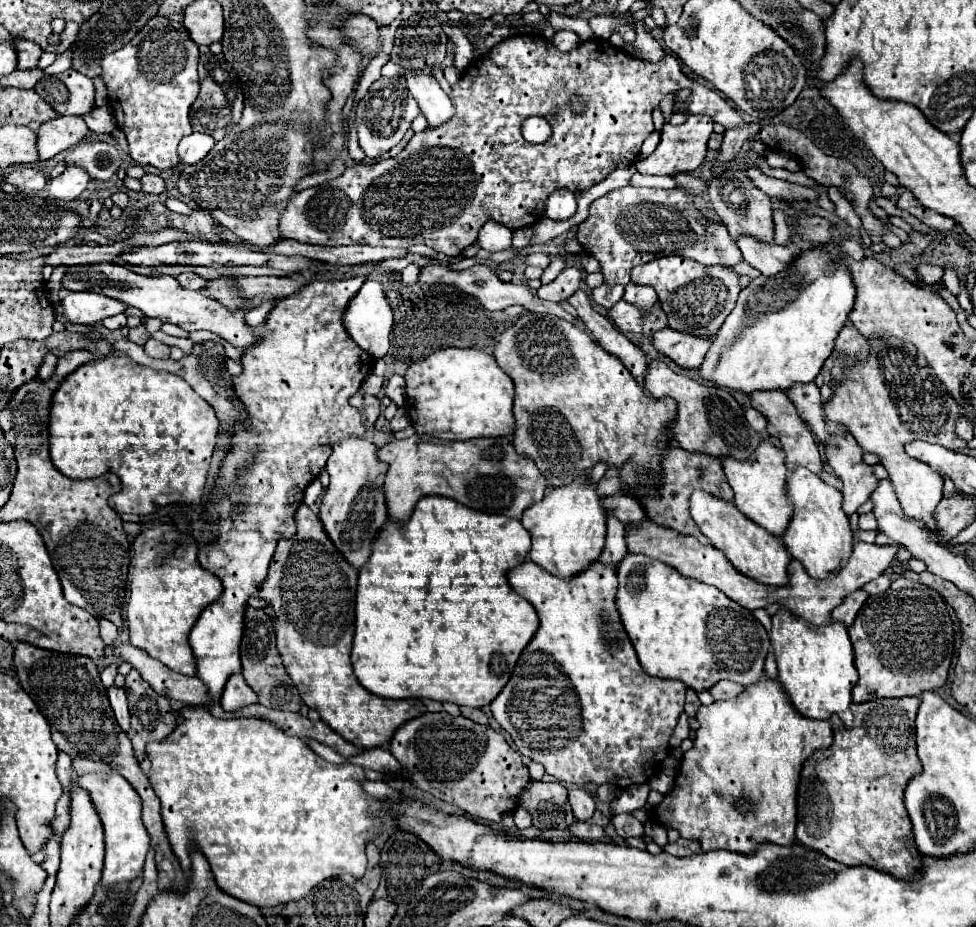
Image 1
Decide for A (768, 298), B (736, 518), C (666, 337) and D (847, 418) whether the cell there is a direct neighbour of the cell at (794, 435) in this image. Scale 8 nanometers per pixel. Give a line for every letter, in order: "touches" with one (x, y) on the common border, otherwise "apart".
A: touches (767, 391)
B: apart
C: apart
D: apart

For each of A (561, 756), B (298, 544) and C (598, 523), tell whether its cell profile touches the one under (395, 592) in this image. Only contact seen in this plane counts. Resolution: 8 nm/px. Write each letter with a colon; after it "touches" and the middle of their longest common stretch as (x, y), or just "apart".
A: touches (535, 632)
B: touches (351, 660)
C: touches (529, 535)

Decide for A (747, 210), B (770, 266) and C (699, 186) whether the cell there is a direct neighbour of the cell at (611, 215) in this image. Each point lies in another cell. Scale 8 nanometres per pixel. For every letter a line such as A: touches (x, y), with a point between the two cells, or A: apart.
A: touches (729, 233)
B: touches (739, 250)
C: touches (684, 189)

